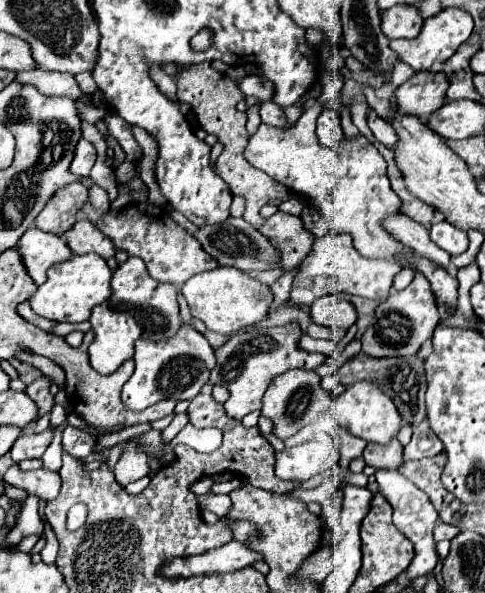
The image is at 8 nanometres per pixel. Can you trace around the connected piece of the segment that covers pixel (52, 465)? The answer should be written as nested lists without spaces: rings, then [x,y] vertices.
[[[56,427],[56,431],[54,431],[54,441],[52,441],[52,445],[46,449],[46,455],[42,457],[44,469],[48,469],[48,471],[58,471],[58,469],[62,467],[62,445],[60,445],[62,429],[64,429],[64,427]]]

